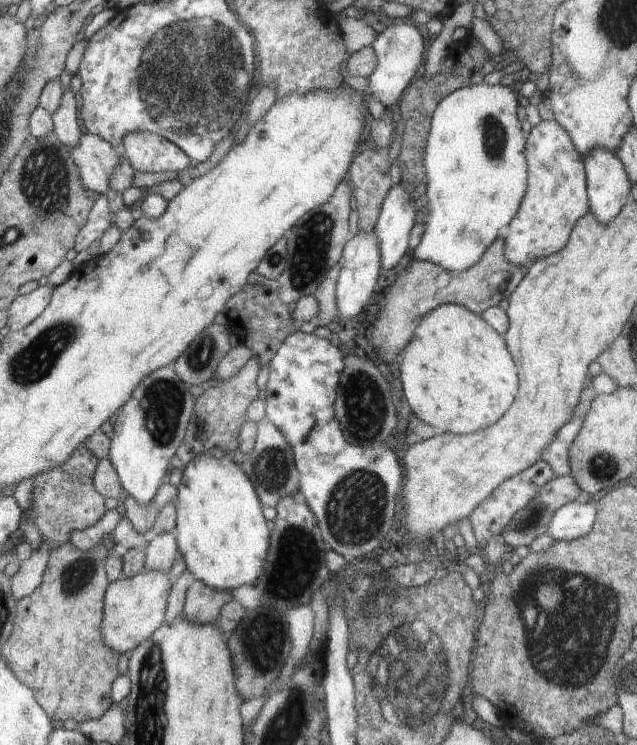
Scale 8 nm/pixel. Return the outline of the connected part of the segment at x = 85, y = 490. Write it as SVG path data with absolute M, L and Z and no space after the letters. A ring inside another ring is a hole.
M82 444L70 454L66 462L35 476L31 508L34 512L34 526L42 536L46 553L52 550L48 542L52 542L55 547L66 543L72 530L92 528L105 513L105 498L98 494L93 485L98 461L86 445Z

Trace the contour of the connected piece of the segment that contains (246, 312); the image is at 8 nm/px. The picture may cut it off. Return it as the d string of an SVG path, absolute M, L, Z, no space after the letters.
M254 271L247 278L244 288L231 296L226 304L226 316L230 332L238 336L241 344L252 350L260 365L269 364L273 354L284 342L291 330L291 307L278 300L278 282L260 276Z

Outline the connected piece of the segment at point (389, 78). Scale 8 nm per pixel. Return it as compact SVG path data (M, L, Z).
M400 21L387 22L386 28L378 34L376 40L372 42L374 54L376 54L376 68L369 76L368 92L376 96L387 108L398 101L404 89L409 86L418 66L424 60L425 54L424 39L420 31L412 24Z

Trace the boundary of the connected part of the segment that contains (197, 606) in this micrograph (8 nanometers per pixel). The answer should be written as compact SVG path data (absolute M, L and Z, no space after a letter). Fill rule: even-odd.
M195 580L186 590L183 616L190 622L213 624L217 622L222 607L233 599L228 590L214 590L204 582Z

